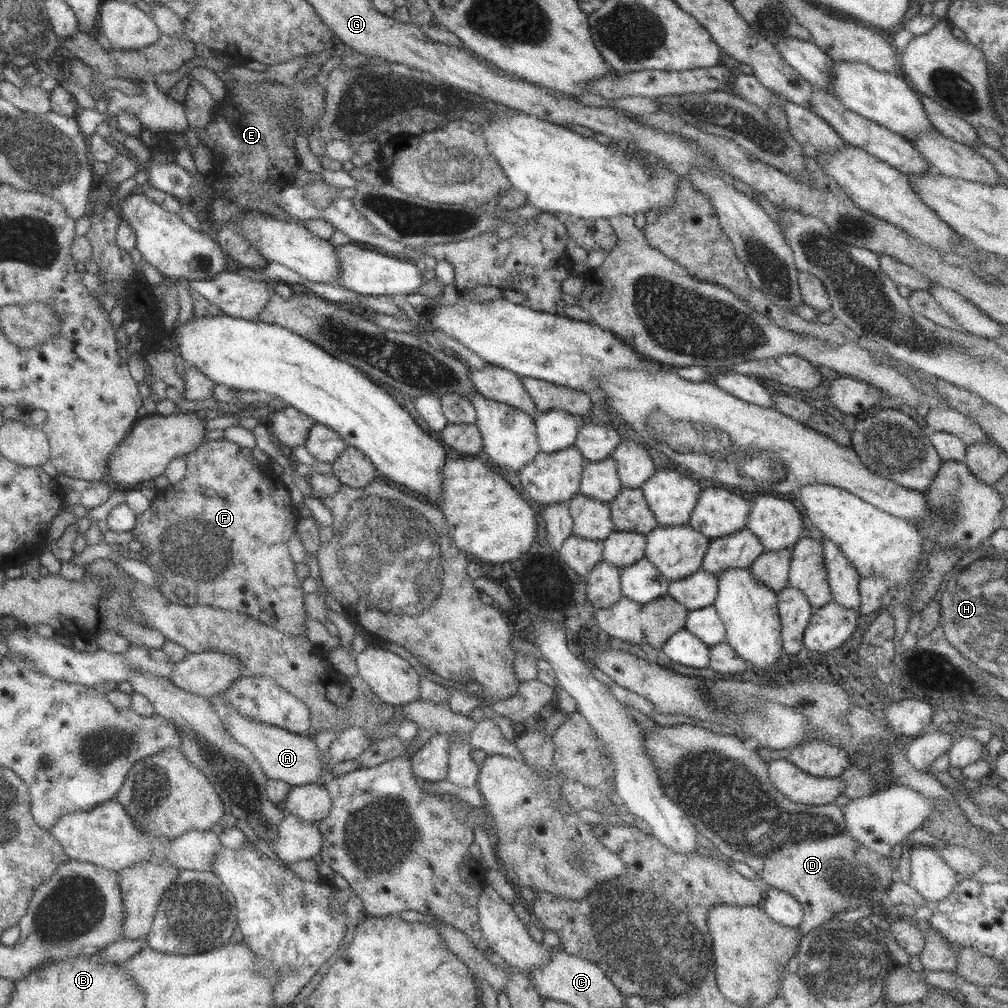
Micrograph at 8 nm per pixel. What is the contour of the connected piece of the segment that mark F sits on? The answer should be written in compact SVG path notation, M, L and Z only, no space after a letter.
M224 438L202 442L196 450L187 455L187 474L184 474L184 479L159 491L151 500L151 505L147 511L137 515L137 517L136 526L131 532L144 546L146 564L162 576L162 579L158 581L158 586L160 586L160 591L166 595L166 599L172 601L172 603L191 607L194 605L210 605L210 607L218 609L240 611L240 613L246 613L246 615L254 617L260 623L276 627L276 630L282 631L282 633L306 635L306 617L308 617L308 612L304 608L305 593L302 588L302 580L300 580L300 576L296 572L296 564L292 561L290 551L288 551L288 541L294 535L300 519L298 510L296 505L292 503L290 491L288 491L288 487L282 481L281 476L273 472L270 464L258 462L253 456L252 449L234 444L234 442L229 442Z

